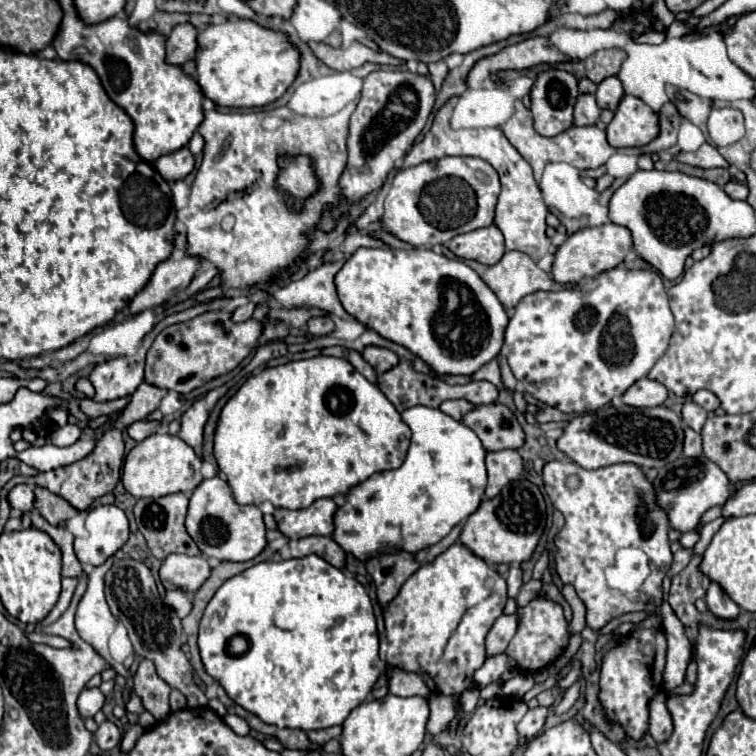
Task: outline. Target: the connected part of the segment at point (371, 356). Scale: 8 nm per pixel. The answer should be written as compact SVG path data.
M368 346L362 350L362 358L378 372L386 372L390 368L394 368L398 364L398 356L386 348L378 348L378 346Z

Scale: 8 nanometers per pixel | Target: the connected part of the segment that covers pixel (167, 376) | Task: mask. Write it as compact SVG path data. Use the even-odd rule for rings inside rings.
M204 312L190 320L188 324L174 324L164 328L146 356L146 382L158 388L176 390L178 394L188 394L216 376L234 370L256 346L262 324L256 320L246 320L234 324L230 312Z

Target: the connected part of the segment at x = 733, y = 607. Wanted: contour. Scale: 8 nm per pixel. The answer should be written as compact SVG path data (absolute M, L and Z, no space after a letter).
M710 584L708 592L706 592L706 604L708 604L708 610L716 616L716 618L722 618L722 620L734 620L738 614L740 614L740 608L734 600L730 600L718 584Z

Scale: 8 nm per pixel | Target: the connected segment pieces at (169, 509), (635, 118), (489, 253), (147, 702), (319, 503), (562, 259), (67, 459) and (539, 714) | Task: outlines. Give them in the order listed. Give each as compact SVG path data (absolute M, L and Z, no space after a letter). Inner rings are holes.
M182 492L168 494L168 496L162 496L158 500L140 498L136 502L134 518L136 518L138 530L144 534L146 542L148 542L150 552L154 554L154 558L164 560L170 554L186 554L186 556L198 556L200 554L196 542L186 532L186 526L184 526L186 512L188 512L188 496L182 494Z
M624 96L614 112L612 122L606 126L606 136L608 136L608 144L614 148L644 146L658 136L658 116L650 108L646 108L646 104L636 96Z
M496 226L478 228L468 234L460 234L450 240L448 250L464 260L476 260L486 266L494 266L504 256L504 238Z
M142 660L134 674L134 694L142 700L144 708L156 718L162 720L168 716L168 694L170 686L156 674L150 660Z
M320 498L306 510L286 510L276 508L274 518L278 530L288 538L306 538L306 536L330 536L334 530L334 512L336 504L332 498Z
M604 224L598 228L582 228L566 238L566 242L556 250L552 264L552 278L560 284L578 284L584 278L594 278L606 270L616 268L628 250L632 248L630 230L618 224Z
M88 438L88 440L78 440L74 446L66 446L66 448L40 446L40 448L26 448L24 452L14 450L12 456L20 458L22 462L34 466L40 472L48 472L86 458L94 448L96 448L96 438Z
M538 706L528 710L528 714L520 720L518 724L518 732L522 738L530 738L534 734L538 734L544 728L544 722L548 718L548 708L546 706Z

